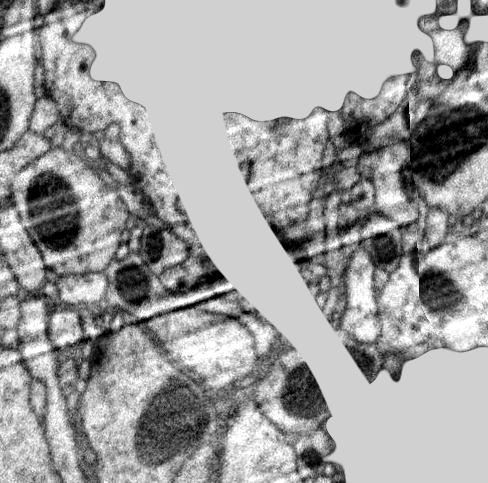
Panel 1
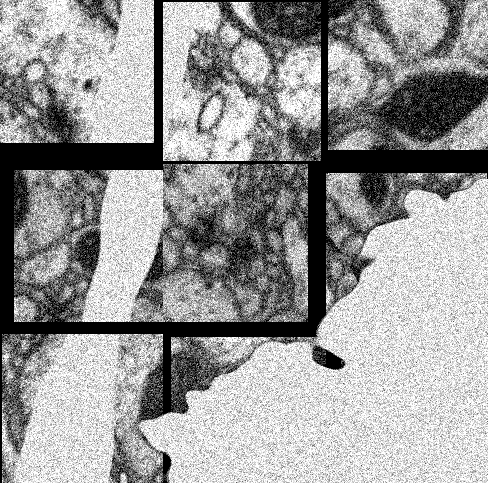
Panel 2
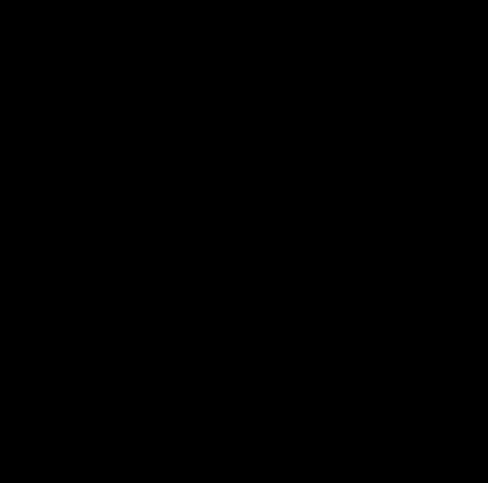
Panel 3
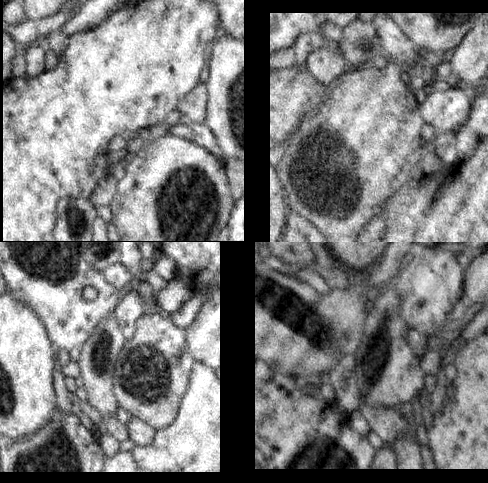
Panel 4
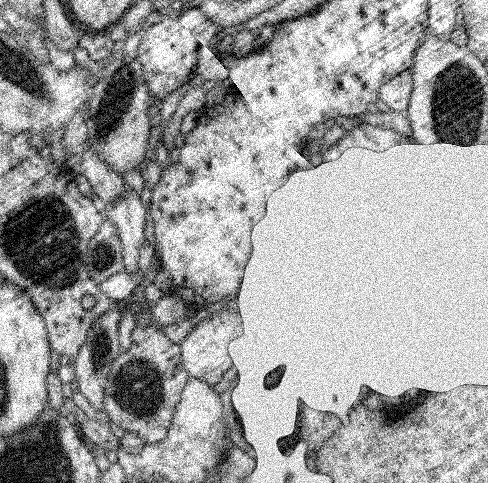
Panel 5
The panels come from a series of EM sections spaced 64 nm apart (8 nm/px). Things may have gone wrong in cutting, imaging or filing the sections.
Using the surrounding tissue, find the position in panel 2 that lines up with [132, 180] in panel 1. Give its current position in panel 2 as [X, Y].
[55, 121]

